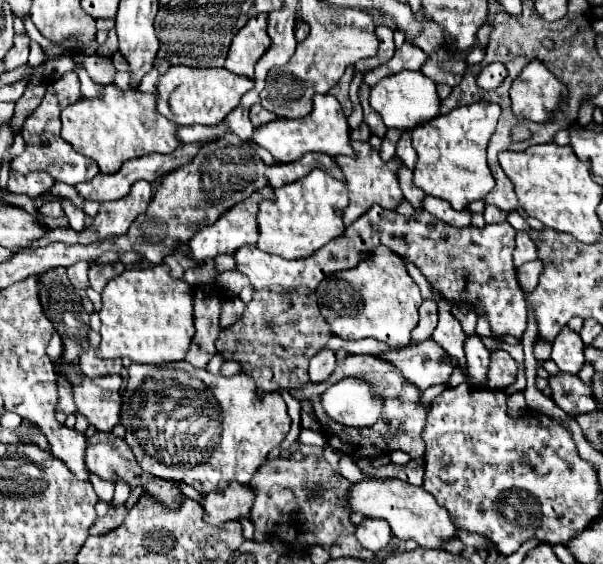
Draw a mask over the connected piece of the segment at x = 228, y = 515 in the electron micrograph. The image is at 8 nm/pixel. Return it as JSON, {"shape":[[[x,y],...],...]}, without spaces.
{"shape":[[[229,482],[227,490],[205,494],[203,508],[207,510],[207,522],[223,526],[227,522],[249,518],[255,502],[255,490],[239,482]]]}

